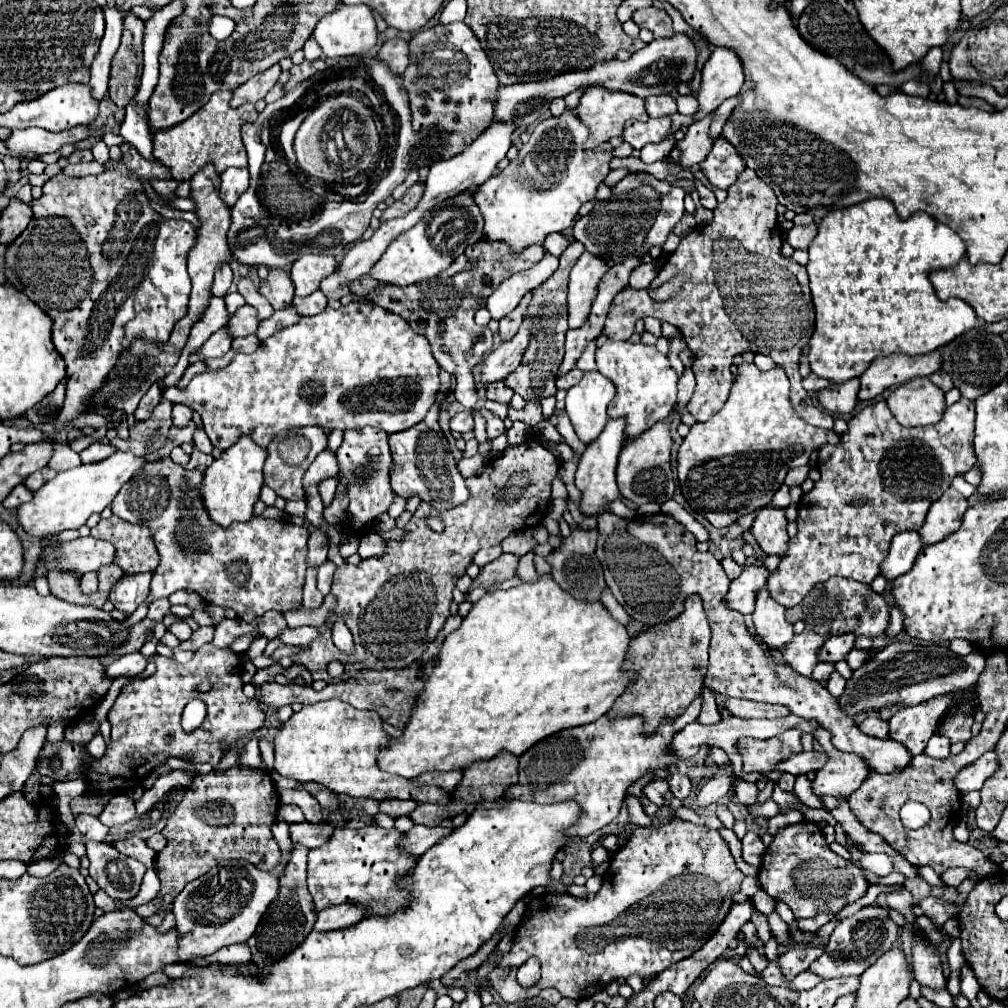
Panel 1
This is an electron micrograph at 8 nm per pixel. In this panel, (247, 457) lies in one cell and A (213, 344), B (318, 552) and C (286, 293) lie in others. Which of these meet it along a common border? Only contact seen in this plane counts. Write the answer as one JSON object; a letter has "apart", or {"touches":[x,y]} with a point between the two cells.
{"A":"apart","B":"apart","C":"apart"}

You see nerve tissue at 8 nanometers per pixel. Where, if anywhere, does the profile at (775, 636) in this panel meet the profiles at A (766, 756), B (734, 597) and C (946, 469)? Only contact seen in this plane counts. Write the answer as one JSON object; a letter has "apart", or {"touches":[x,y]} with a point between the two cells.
{"A":"apart","B":{"touches":[755,598]},"C":{"touches":[773,598]}}

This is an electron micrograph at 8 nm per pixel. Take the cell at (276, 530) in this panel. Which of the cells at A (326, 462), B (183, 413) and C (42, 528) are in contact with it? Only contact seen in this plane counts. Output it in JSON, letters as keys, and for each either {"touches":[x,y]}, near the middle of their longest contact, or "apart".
{"A":"apart","B":"apart","C":{"touches":[128,480]}}

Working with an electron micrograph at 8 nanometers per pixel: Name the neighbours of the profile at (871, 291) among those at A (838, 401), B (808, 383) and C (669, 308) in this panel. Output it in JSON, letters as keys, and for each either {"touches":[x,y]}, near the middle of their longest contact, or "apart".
{"A":{"touches":[846,380]},"B":{"touches":[821,377]},"C":{"touches":[812,304]}}

